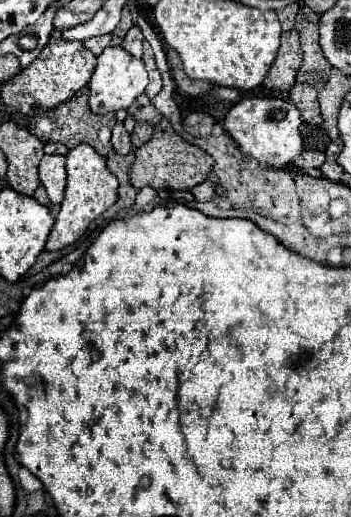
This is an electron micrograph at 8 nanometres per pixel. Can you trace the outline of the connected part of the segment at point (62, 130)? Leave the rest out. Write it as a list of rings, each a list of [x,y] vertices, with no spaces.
[[[85,87],[77,91],[73,99],[49,111],[49,115],[55,119],[55,127],[49,135],[49,141],[59,141],[69,149],[77,147],[79,143],[87,143],[97,153],[107,157],[107,153],[113,149],[107,133],[117,123],[115,113],[95,115],[89,109],[87,99],[89,99],[89,89]]]

